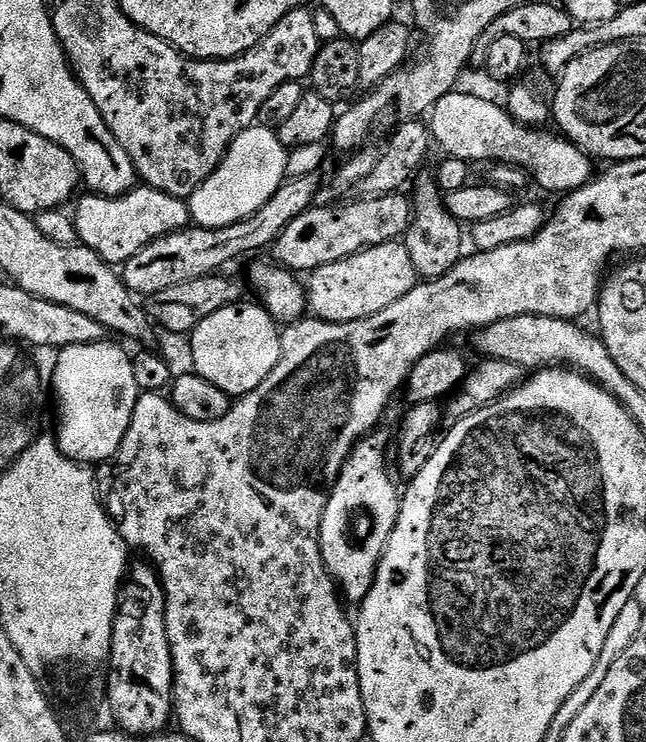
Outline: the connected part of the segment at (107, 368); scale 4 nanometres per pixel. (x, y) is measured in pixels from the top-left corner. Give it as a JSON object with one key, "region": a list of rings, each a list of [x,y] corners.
{"region":[[[101,342],[90,346],[59,349],[52,384],[60,407],[60,449],[79,464],[99,466],[122,446],[141,390],[134,378],[133,357],[116,344]]]}

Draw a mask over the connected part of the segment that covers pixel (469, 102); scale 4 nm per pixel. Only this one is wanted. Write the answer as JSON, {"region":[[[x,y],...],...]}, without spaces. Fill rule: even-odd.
{"region":[[[454,90],[444,95],[432,108],[428,118],[431,137],[442,146],[445,155],[469,164],[490,162],[519,167],[546,191],[559,194],[575,192],[593,179],[591,157],[567,137],[523,124],[514,119],[501,103],[498,105],[486,98],[460,91]]]}

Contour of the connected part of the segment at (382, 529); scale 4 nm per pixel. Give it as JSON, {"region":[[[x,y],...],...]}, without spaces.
{"region":[[[373,431],[352,447],[326,502],[326,514],[322,514],[322,558],[343,599],[352,606],[360,605],[372,588],[380,559],[400,513],[402,492],[399,487],[396,489],[387,472],[388,464],[390,468],[390,436],[380,431]]]}

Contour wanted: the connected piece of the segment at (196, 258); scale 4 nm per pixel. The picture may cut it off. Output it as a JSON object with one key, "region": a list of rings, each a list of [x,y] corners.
{"region":[[[311,172],[310,174],[306,174],[305,176],[294,176],[288,179],[285,179],[284,183],[280,185],[280,189],[275,192],[274,195],[270,198],[270,202],[266,202],[266,206],[262,206],[262,210],[258,210],[254,214],[250,214],[250,218],[242,218],[242,222],[234,222],[230,226],[222,226],[221,228],[202,228],[199,226],[189,226],[183,228],[180,232],[172,232],[168,236],[163,236],[162,238],[158,238],[154,242],[150,242],[146,246],[142,246],[142,250],[138,250],[138,254],[134,254],[134,258],[130,258],[127,262],[125,262],[122,266],[122,279],[124,284],[140,298],[147,298],[153,296],[154,294],[158,294],[162,290],[170,290],[170,286],[178,286],[182,282],[194,282],[194,278],[202,278],[203,276],[210,276],[216,273],[219,273],[221,270],[227,269],[224,268],[227,264],[232,264],[235,260],[240,260],[243,256],[252,256],[255,257],[257,254],[255,252],[260,252],[271,247],[271,244],[275,242],[278,238],[278,234],[282,234],[282,230],[286,226],[290,226],[290,222],[294,222],[294,218],[298,218],[298,214],[302,214],[307,208],[313,207],[317,203],[316,195],[320,192],[320,179],[321,177],[317,175],[315,172]]]}

